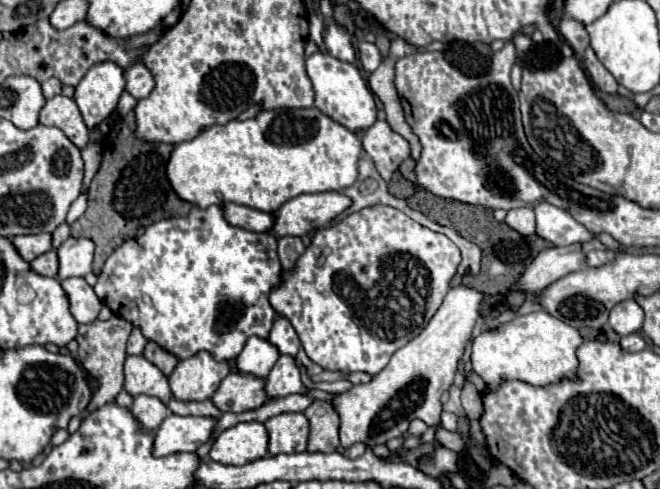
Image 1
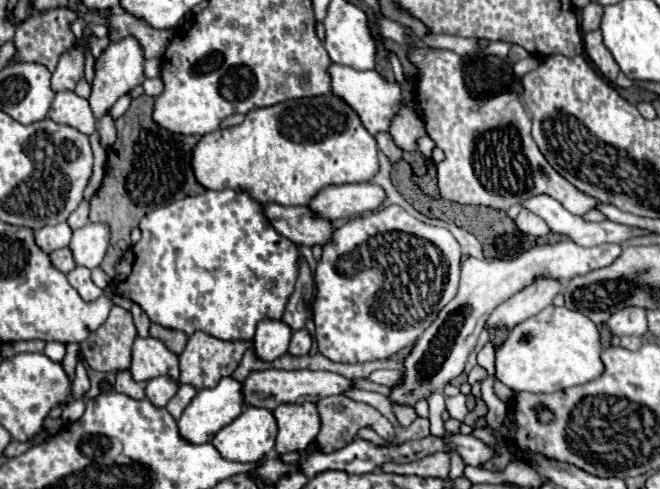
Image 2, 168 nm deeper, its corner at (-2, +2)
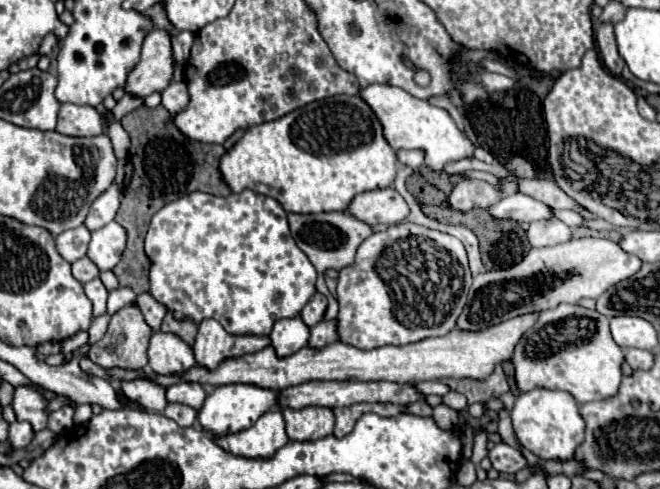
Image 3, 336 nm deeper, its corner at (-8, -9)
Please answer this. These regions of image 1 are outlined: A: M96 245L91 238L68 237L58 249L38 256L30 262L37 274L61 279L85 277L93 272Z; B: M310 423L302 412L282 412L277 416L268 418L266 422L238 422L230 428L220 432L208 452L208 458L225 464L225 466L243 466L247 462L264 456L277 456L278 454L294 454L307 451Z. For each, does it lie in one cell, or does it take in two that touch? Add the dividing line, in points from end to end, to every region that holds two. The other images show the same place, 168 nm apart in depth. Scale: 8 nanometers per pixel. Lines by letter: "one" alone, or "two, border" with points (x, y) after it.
A: two, border (57, 249), (58, 264), (58, 278)
B: two, border (263, 422), (268, 436), (268, 454)

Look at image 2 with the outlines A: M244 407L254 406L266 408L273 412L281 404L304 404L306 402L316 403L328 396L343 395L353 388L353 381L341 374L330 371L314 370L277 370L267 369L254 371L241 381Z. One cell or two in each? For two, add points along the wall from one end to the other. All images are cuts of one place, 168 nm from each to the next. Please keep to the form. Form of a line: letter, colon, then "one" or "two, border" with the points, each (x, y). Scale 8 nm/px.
A: one

